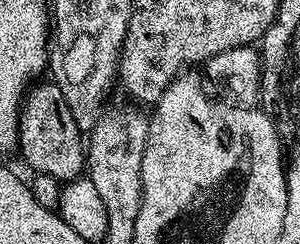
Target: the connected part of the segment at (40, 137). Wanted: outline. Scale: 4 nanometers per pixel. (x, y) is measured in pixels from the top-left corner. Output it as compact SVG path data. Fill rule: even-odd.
M43 80L27 92L18 120L17 152L22 153L35 174L50 175L61 183L74 181L87 172L84 130L77 125L67 100L61 94L61 87L53 80Z

